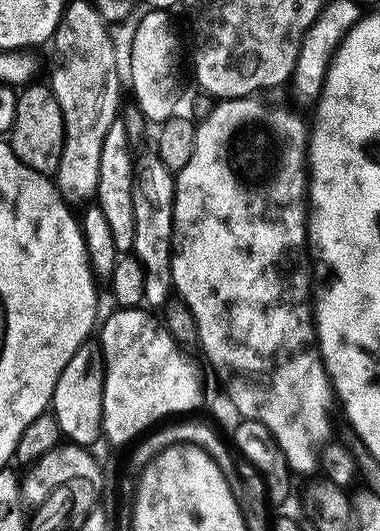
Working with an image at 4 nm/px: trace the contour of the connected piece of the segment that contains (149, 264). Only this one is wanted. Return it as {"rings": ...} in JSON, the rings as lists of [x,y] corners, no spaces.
{"rings":[[[158,151],[138,153],[135,161],[135,189],[133,190],[133,254],[141,262],[145,274],[144,301],[162,306],[173,292],[171,283],[171,235],[173,234],[173,202],[175,178]]]}

